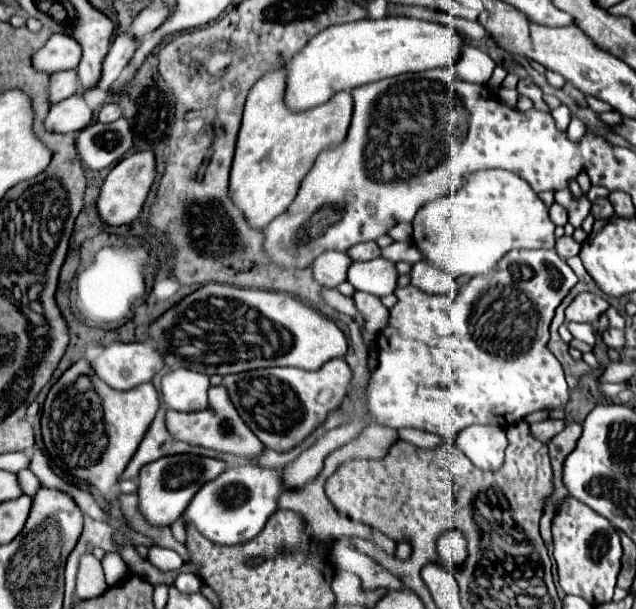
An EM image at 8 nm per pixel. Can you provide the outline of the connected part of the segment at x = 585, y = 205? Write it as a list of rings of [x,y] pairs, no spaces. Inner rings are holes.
[[[569,188],[555,192],[555,202],[559,202],[565,208],[568,214],[568,223],[574,228],[581,226],[583,218],[589,214],[589,208],[591,208],[591,202],[587,200],[585,194],[581,198],[575,198]]]

